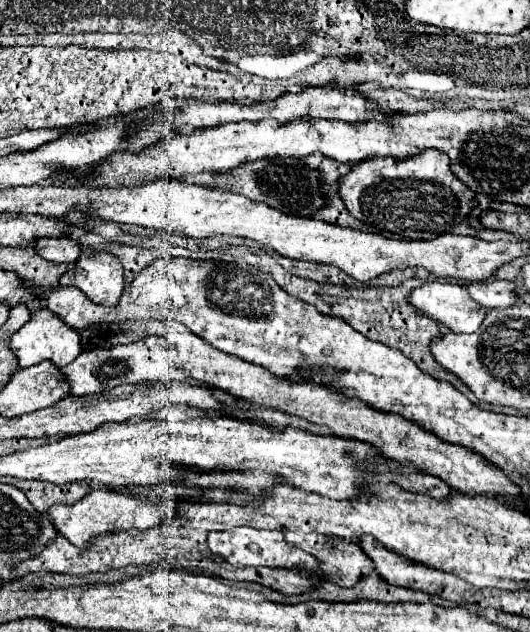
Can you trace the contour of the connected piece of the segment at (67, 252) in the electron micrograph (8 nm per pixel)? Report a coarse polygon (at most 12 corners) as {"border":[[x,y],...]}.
{"border":[[49,237],[35,251],[53,263],[75,263],[81,245],[69,237]]}

